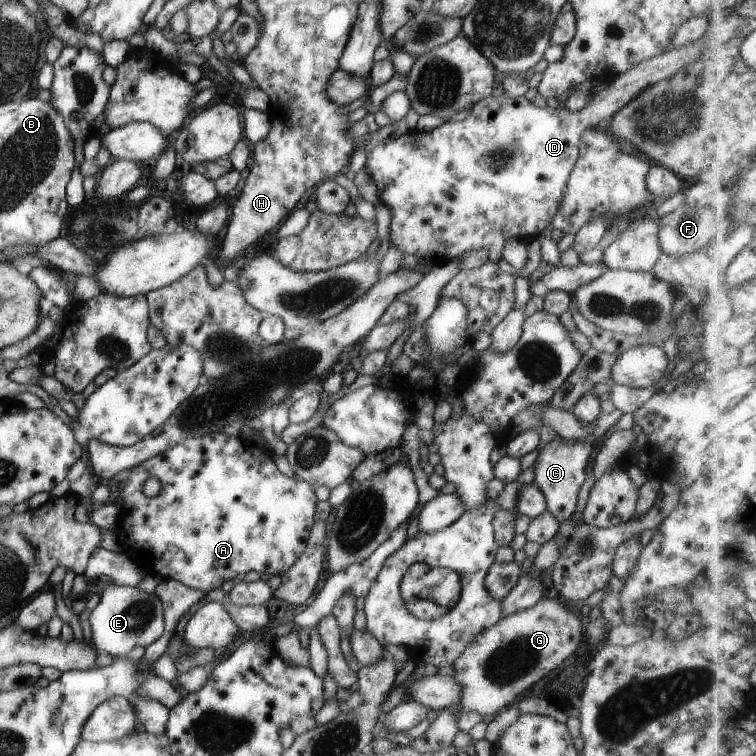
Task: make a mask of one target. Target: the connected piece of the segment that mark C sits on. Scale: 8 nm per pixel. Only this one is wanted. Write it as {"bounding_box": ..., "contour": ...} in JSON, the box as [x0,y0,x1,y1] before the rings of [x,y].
{"bounding_box":[532,436,593,525],"contour":[[[556,436],[539,449],[538,455],[532,464],[534,476],[532,482],[543,493],[546,500],[546,509],[558,520],[558,525],[573,514],[577,492],[585,478],[585,468],[589,464],[593,448],[590,444],[577,439],[564,439]]]}

